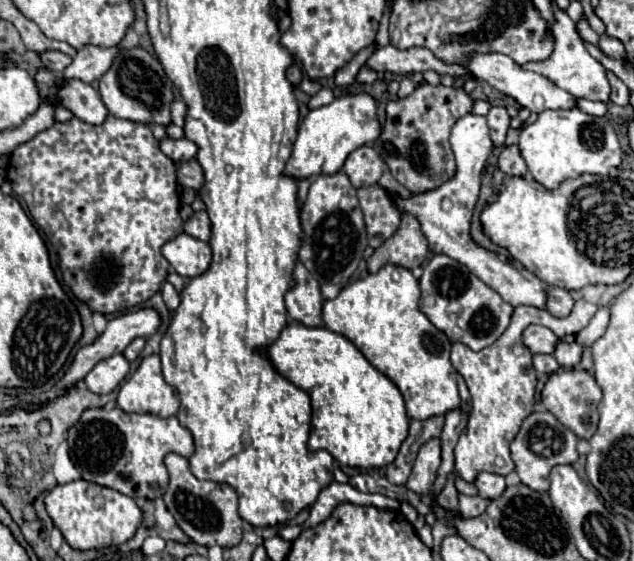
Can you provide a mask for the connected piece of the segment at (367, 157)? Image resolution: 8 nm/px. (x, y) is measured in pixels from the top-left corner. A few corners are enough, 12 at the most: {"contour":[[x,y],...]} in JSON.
{"contour":[[364,145],[348,155],[344,173],[352,185],[378,183],[386,163]]}

